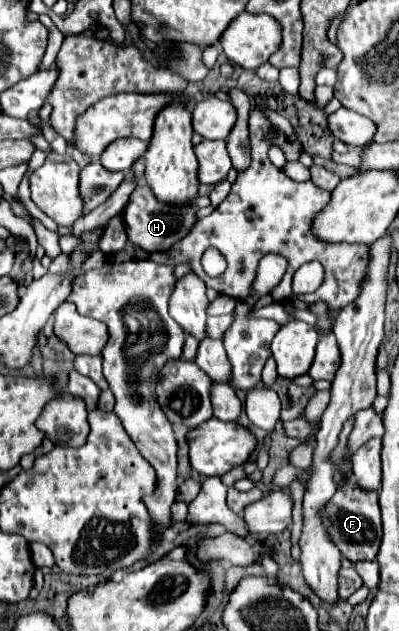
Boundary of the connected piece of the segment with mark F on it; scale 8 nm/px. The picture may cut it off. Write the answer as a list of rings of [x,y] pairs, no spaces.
[[[342,484],[326,506],[328,508],[324,508],[324,524],[326,524],[334,544],[340,548],[342,556],[348,558],[350,562],[374,560],[378,554],[380,540],[382,540],[382,520],[380,520],[378,494]]]

